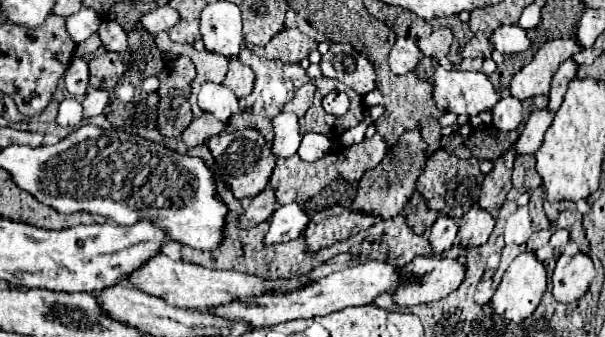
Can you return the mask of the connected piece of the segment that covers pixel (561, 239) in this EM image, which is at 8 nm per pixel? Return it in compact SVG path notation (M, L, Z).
M558 229L558 231L550 237L550 245L552 245L556 251L562 251L568 241L570 241L570 237L568 237L568 231L566 231L566 229Z

